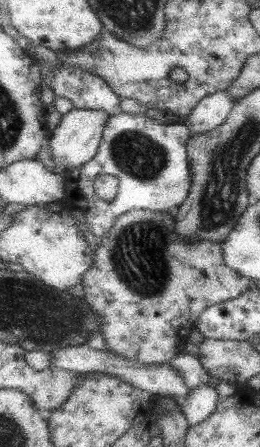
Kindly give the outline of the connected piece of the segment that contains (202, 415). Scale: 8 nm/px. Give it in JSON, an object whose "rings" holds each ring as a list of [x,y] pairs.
{"rings":[[[203,385],[198,389],[192,389],[188,398],[183,400],[183,411],[192,425],[200,424],[218,410],[223,399],[223,390]]]}

